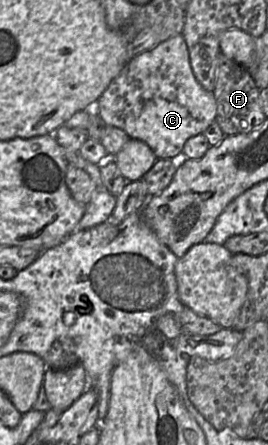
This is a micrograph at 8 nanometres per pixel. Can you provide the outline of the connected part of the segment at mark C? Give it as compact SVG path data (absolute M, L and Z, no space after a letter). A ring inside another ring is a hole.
M179 34L132 58L99 97L97 111L106 125L118 127L130 138L145 142L158 159L178 159L183 156L185 142L203 133L216 121L217 103L214 93L205 90L197 81L191 68L186 41Z

